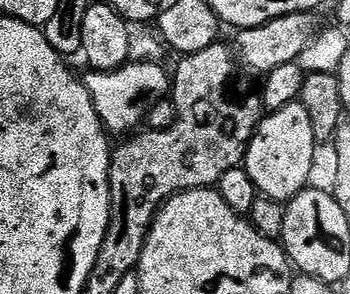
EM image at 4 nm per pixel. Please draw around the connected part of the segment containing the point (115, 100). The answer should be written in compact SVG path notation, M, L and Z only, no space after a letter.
M136 61L115 71L106 73L89 71L86 72L87 75L84 74L83 80L95 103L95 111L110 134L125 133L121 135L129 135L140 130L146 124L151 110L160 101L164 101L170 96L170 70L168 73L163 66L156 65L153 61Z

